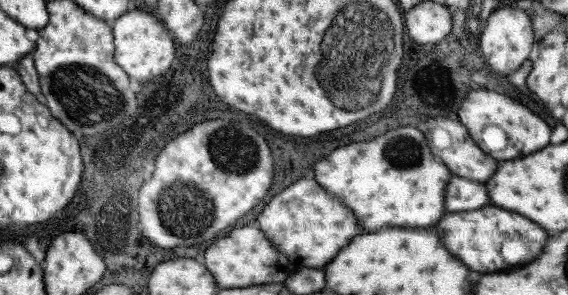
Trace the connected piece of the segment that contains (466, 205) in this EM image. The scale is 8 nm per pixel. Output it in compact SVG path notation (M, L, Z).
M450 177L444 189L444 209L446 211L470 211L486 205L486 191L480 183L472 183L460 177Z

